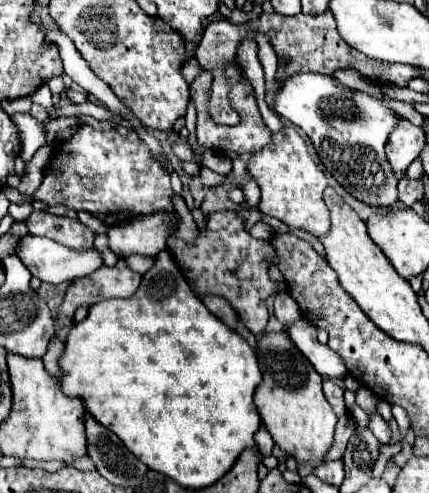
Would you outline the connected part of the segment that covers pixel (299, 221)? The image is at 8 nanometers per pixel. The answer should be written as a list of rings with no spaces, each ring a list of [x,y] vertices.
[[[284,127],[274,133],[272,143],[250,157],[248,173],[256,179],[262,191],[262,201],[258,207],[264,215],[276,217],[292,229],[308,231],[318,239],[330,231],[330,213],[322,199],[322,191],[328,185],[326,175],[314,165],[304,139],[294,127]]]

